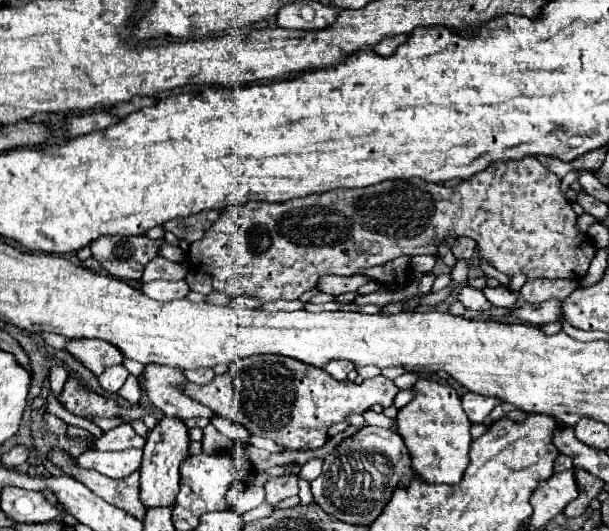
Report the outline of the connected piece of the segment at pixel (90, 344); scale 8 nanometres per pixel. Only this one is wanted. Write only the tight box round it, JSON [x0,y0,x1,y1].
[65,339,123,375]

